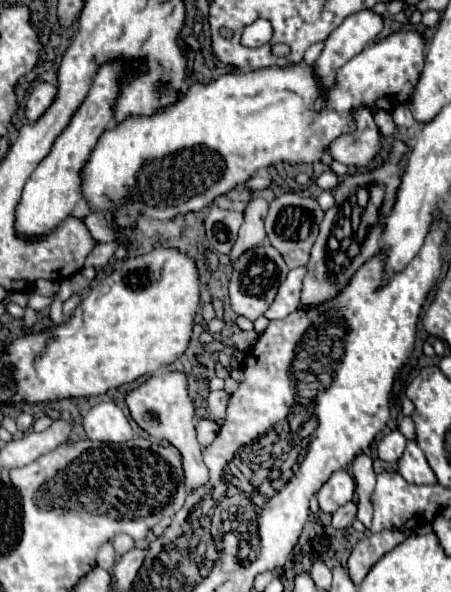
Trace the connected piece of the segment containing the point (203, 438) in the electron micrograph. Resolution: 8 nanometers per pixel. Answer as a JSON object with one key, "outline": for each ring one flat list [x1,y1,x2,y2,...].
{"outline":[[200,419,198,425,196,425,196,431,198,431,198,441,202,447,208,447,214,439,216,439,216,433,218,433,218,425,210,419]]}

